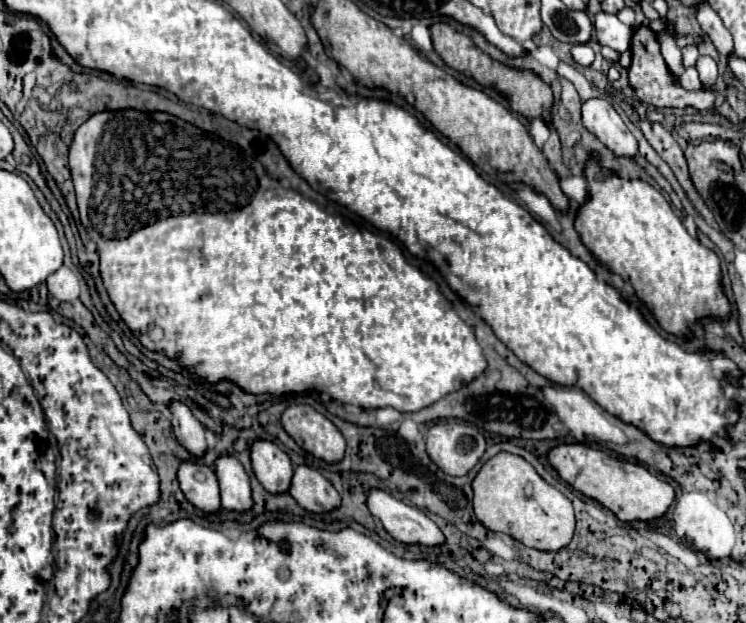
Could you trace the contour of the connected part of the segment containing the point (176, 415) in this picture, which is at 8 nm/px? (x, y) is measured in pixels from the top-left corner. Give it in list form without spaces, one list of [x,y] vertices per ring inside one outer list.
[[[172,401],[168,405],[168,409],[170,409],[170,415],[172,415],[172,431],[178,439],[178,443],[184,445],[192,455],[200,457],[208,449],[202,423],[180,401]]]

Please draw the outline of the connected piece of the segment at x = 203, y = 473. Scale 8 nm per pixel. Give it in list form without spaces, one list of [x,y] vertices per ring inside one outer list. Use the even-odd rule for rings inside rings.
[[[194,459],[180,461],[178,483],[182,493],[194,507],[206,513],[220,509],[220,491],[212,467]]]

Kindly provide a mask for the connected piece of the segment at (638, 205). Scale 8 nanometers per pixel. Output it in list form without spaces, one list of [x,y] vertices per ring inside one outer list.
[[[590,153],[590,159],[584,167],[584,177],[588,183],[588,199],[576,211],[574,229],[590,253],[604,261],[624,281],[630,279],[636,295],[650,307],[664,331],[674,335],[688,335],[688,323],[696,323],[702,317],[730,315],[730,303],[720,287],[720,261],[716,253],[702,245],[698,239],[690,237],[658,189],[642,179],[624,179],[612,169],[602,167],[598,153]]]

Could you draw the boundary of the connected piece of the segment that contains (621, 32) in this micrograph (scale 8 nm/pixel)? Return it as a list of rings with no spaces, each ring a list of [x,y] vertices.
[[[604,11],[596,13],[594,27],[596,27],[596,37],[600,45],[608,45],[620,55],[628,51],[628,35],[632,35],[632,31],[630,27],[620,23],[616,15],[608,15]]]

